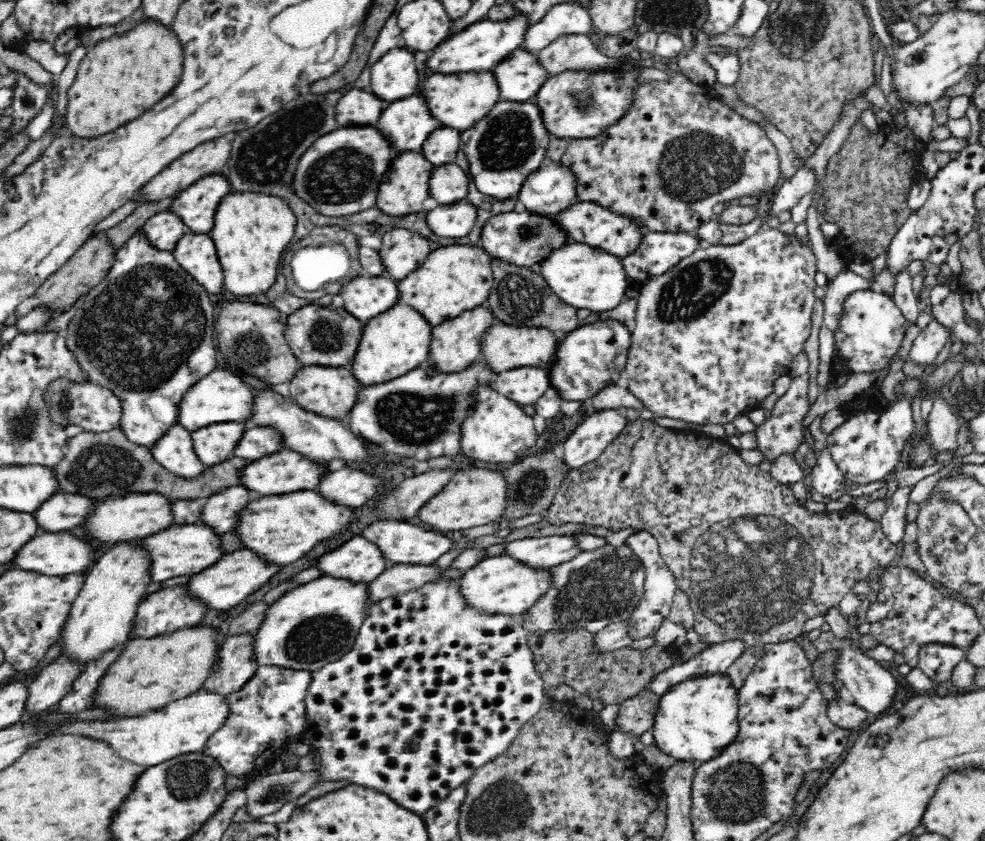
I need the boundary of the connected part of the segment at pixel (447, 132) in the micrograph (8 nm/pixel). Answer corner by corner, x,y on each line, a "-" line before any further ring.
442,126
429,135
422,152
435,167
454,163
462,146
460,144
462,134
463,132
456,128

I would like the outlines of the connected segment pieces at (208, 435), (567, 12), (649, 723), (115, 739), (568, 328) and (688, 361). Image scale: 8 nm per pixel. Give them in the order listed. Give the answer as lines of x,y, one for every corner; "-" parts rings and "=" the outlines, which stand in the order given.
220,422
192,431
196,455
208,467
229,461
247,429
244,422
=
580,1
550,5
547,13
537,23
530,25
522,48
536,54
564,33
592,34
592,24
589,10
=
643,689
637,696
620,704
620,718
616,728
641,735
654,726
660,710
661,696
650,689
=
201,689
186,698
169,702
166,706
139,717
126,717
122,722
74,724
68,730
62,728
58,732
90,734
94,738
104,738
122,756
126,756
138,764
148,764
151,767
182,754
203,752
209,738
212,738
229,718
230,701
228,695
=
493,259
491,262
493,271
493,285
490,287
488,300
490,308
498,316
499,322
524,327
546,327
556,332
560,340
564,340
567,334
579,327
576,311
573,306
567,305
548,285
546,278
541,276
538,269
524,266
516,266
502,259
=
765,226
757,234
746,238
738,244
723,245
706,244
696,249
690,256
682,258
674,263
664,274
655,275
650,282
637,288
637,308
635,311
635,328
632,332
632,346
630,346
629,361
626,362
625,371
628,373
628,388
634,394
642,406
654,413
657,417
686,421
686,423
700,424
728,424
736,416
750,413
762,407
762,401
766,400
773,392
774,382
780,376
789,374
790,362
804,352
806,340
812,332
812,310
816,306
816,272
818,272
818,257
814,254
812,243
806,238
798,238
798,234
784,234
780,227

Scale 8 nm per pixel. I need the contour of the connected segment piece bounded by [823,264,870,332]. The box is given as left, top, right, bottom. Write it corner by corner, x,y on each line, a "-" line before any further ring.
846,266
844,270
840,270
836,274
836,278
829,282
824,287
824,322
826,326
832,330
837,329
838,319
841,317
842,305
852,292
857,290
866,290
870,288
868,281
864,280
863,277
858,277
850,268

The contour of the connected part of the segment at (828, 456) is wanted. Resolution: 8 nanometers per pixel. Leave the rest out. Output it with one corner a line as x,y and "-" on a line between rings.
828,445
820,450
820,457
811,469
811,485
824,497
840,490
845,483
843,472
836,465

